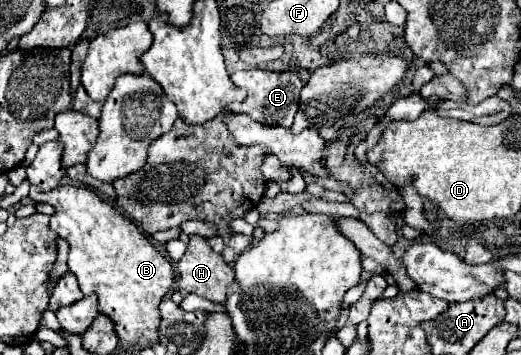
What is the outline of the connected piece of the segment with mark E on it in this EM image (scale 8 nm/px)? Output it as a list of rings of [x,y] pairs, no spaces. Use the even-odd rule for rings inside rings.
[[[250,68],[234,72],[232,82],[248,90],[248,98],[242,104],[234,104],[232,112],[248,114],[252,120],[268,126],[284,126],[284,128],[292,126],[294,114],[298,110],[298,94],[304,86],[304,82],[294,72],[266,72],[260,68]]]

